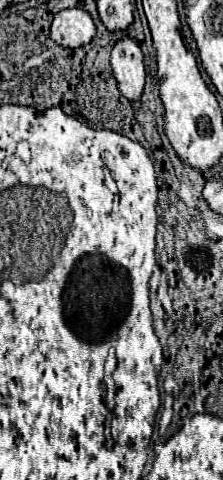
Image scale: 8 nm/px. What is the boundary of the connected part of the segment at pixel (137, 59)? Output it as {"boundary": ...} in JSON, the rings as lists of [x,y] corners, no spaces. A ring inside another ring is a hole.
{"boundary":[[[131,39],[117,41],[111,51],[111,67],[121,95],[137,101],[145,85],[144,56],[139,45]]]}

